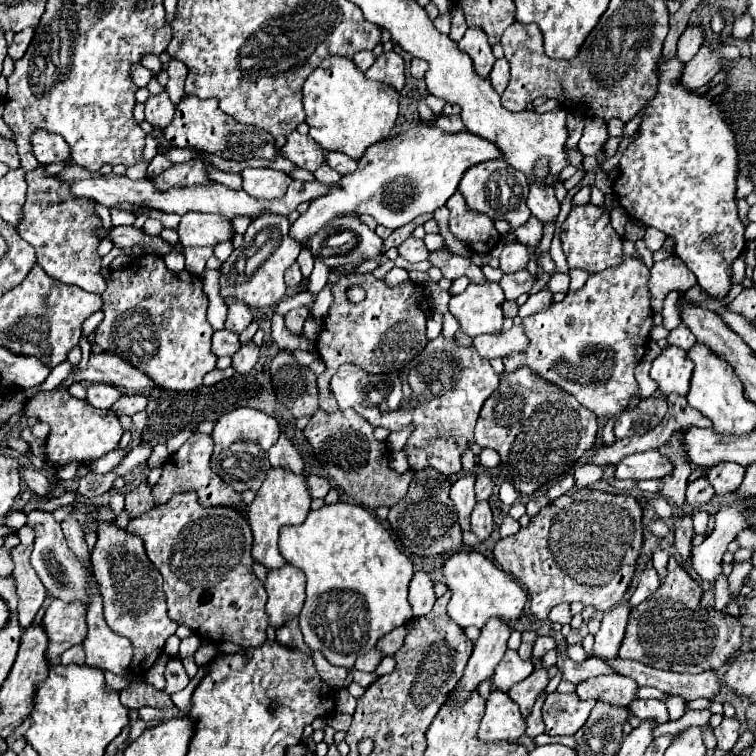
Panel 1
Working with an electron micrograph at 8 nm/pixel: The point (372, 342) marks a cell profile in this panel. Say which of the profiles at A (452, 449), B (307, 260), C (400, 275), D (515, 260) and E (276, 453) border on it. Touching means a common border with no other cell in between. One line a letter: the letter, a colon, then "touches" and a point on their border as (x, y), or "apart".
A: touches (368, 372)
B: apart
C: touches (394, 286)
D: apart
E: apart

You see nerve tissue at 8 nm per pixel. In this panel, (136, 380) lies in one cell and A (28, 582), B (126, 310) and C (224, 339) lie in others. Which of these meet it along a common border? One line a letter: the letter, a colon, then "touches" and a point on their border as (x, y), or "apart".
A: apart
B: touches (132, 365)
C: apart

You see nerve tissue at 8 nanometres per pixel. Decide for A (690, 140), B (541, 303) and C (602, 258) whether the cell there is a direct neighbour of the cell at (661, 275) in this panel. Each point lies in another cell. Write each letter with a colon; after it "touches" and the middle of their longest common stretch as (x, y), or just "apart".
A: touches (687, 267)
B: apart
C: apart

